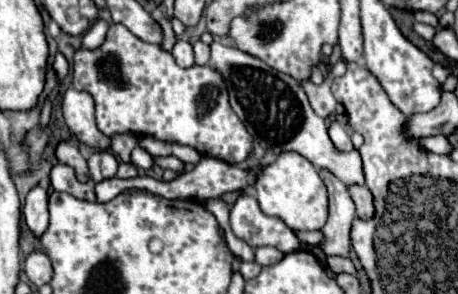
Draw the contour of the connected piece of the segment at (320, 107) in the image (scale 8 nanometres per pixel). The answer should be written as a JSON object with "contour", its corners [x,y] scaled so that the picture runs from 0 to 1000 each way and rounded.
{"contour":[[[707,272],[707,286],[699,286],[699,293],[690,293],[690,286],[681,286],[681,279],[664,279],[659,286],[659,299],[668,306],[668,320],[672,320],[672,340],[677,340],[677,354],[681,354],[681,374],[699,395],[699,401],[716,401],[725,381],[729,381],[729,367],[734,367],[734,333],[725,327],[725,313],[721,313],[721,286]]]}

